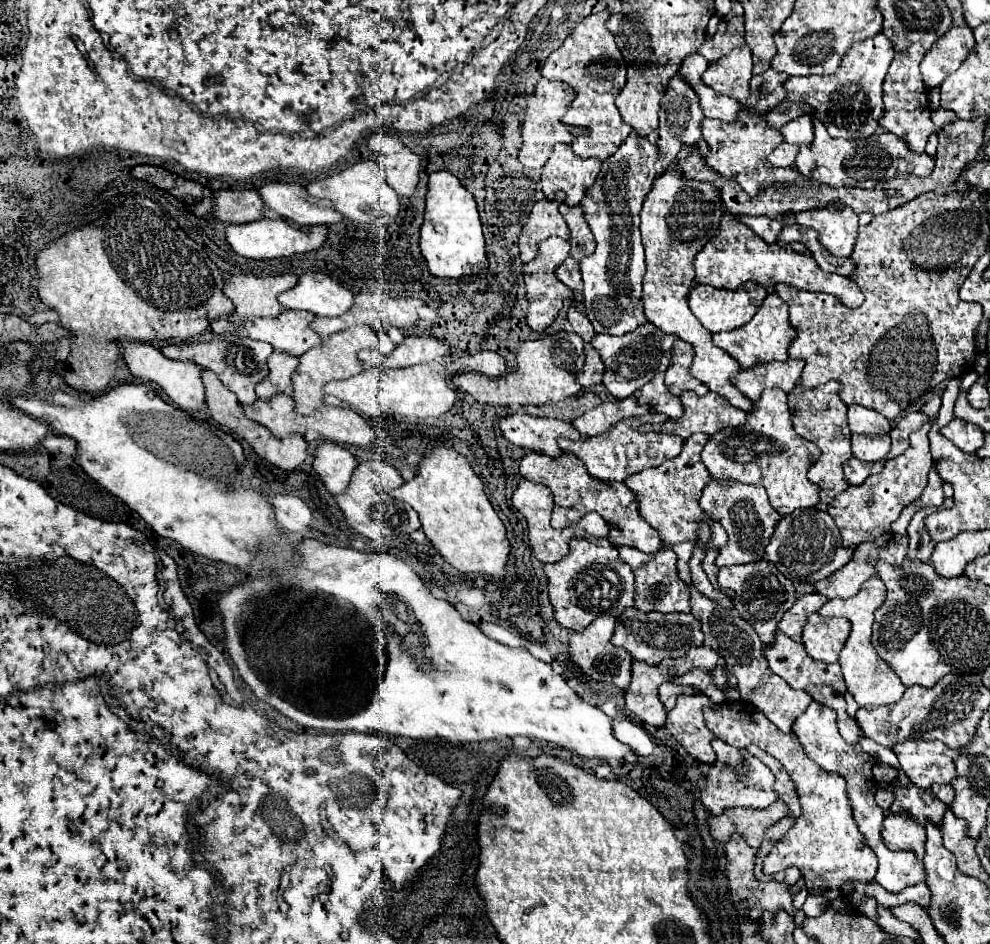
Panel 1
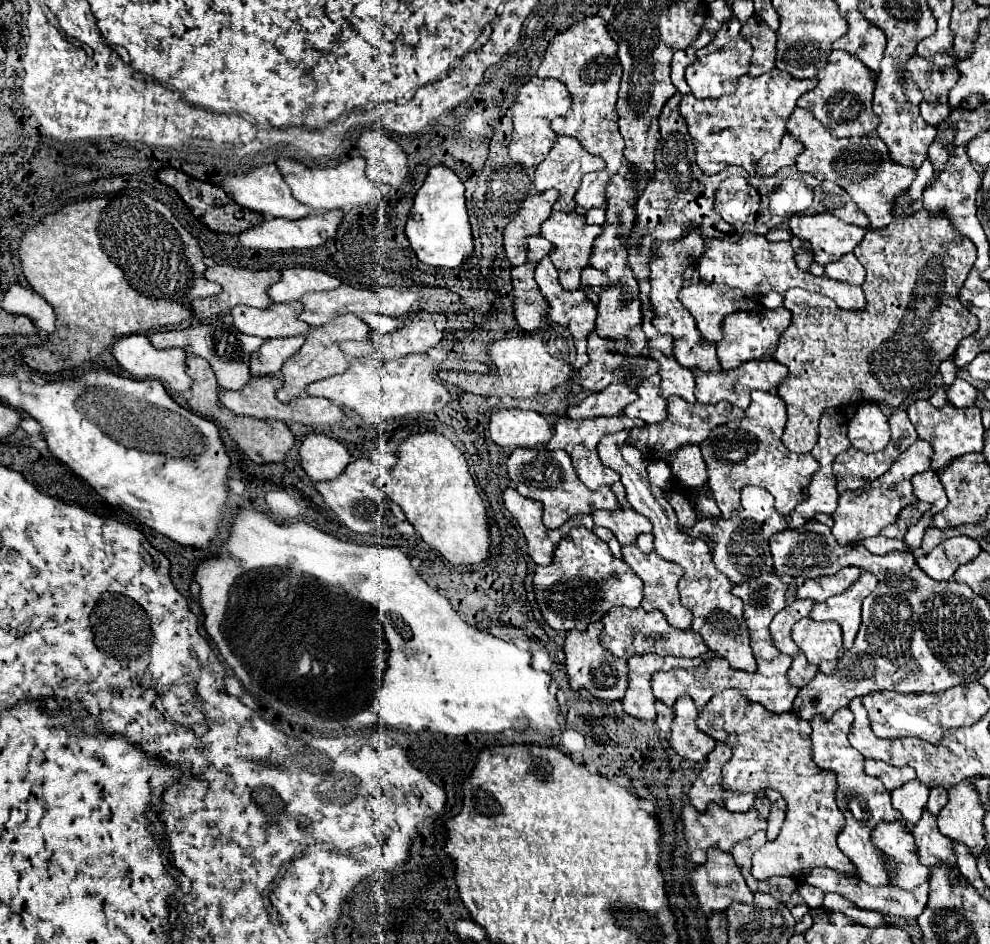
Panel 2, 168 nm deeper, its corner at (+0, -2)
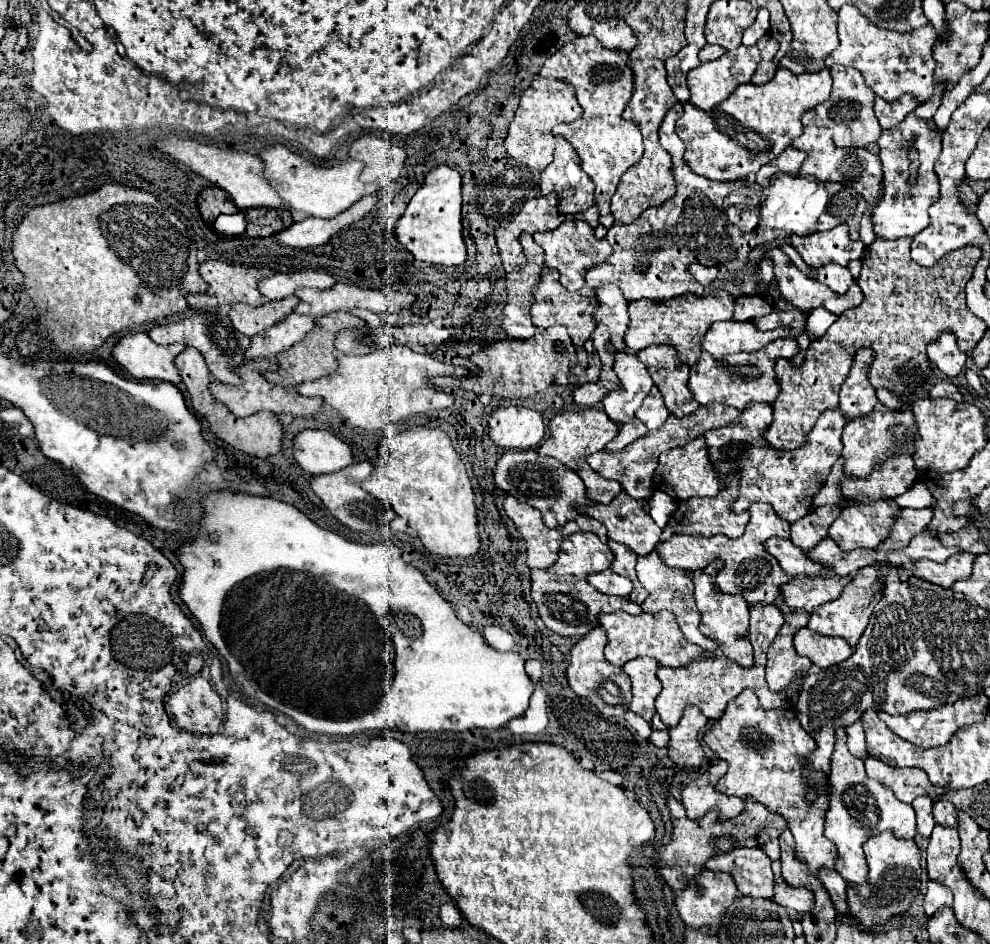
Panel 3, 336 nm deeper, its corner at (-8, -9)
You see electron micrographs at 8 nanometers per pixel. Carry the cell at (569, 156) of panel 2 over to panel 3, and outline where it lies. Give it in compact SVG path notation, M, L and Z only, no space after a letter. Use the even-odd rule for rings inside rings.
M555 138L555 160L541 172L541 194L555 192L559 200L559 214L579 214L595 204L595 186L591 178L577 164L573 146L563 138Z

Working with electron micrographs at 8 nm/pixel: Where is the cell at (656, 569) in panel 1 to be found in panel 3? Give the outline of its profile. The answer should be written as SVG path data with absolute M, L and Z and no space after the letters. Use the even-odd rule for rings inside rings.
M653 552L653 554L647 554L647 556L641 556L639 562L637 562L637 578L639 582L647 588L649 592L649 598L641 604L641 610L643 612L659 612L659 610L671 610L675 616L677 616L677 622L679 622L679 628L681 632L685 634L685 638L691 642L691 644L697 644L701 648L705 648L707 652L715 652L719 650L719 646L709 640L707 636L701 634L699 630L699 624L701 624L701 614L695 606L695 598L693 598L693 582L691 578L683 572L683 570L677 570L677 568L669 568L661 562L659 554Z

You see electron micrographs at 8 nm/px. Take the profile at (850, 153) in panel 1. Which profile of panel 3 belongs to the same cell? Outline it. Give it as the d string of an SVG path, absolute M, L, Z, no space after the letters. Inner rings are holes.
M818 126L804 127L801 136L797 136L793 142L791 142L793 148L797 150L803 150L807 154L807 160L803 162L799 174L811 174L815 178L819 178L819 182L847 182L851 184L853 188L857 188L865 200L867 200L867 212L863 216L863 222L861 222L861 230L859 230L859 238L865 246L871 246L873 240L876 239L873 234L873 222L871 222L871 210L875 208L877 204L877 196L879 196L879 190L881 190L881 180L883 180L883 170L881 170L881 162L877 158L877 154L865 150L865 148L853 148L853 152L849 148L837 148L831 140L831 134L829 129Z

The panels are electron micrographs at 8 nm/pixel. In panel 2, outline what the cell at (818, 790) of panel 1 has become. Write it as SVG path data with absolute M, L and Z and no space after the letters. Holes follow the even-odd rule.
M739 691L715 695L699 711L697 727L733 749L733 759L723 767L723 785L737 793L757 793L767 787L781 791L787 801L787 817L777 839L765 843L753 855L753 877L795 877L801 871L825 867L845 875L857 875L855 863L837 847L837 835L845 827L845 815L837 807L837 775L819 769L809 755L809 723L789 713L773 713L759 703L747 703Z

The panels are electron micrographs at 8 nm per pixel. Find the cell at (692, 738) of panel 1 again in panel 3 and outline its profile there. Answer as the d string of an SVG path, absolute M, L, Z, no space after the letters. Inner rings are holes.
M687 706L681 722L675 728L669 728L669 758L687 768L699 768L705 760L705 752L701 746L701 732L709 724L709 718L703 716L695 706Z

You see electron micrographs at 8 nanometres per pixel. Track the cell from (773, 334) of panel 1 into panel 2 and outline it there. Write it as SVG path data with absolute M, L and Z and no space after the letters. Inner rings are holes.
M759 305L753 311L737 311L729 315L729 319L725 319L725 337L717 343L717 355L721 359L723 369L729 371L751 359L763 359L763 357L773 359L781 331L785 331L789 323L791 323L791 311L785 307L767 309Z

